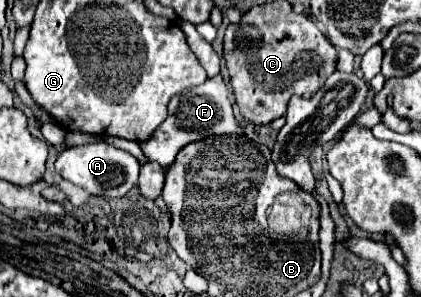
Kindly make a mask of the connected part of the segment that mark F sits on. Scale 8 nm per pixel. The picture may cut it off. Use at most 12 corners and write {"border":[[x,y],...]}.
{"border":[[220,74],[174,96],[140,142],[168,168],[182,146],[242,134]]}

